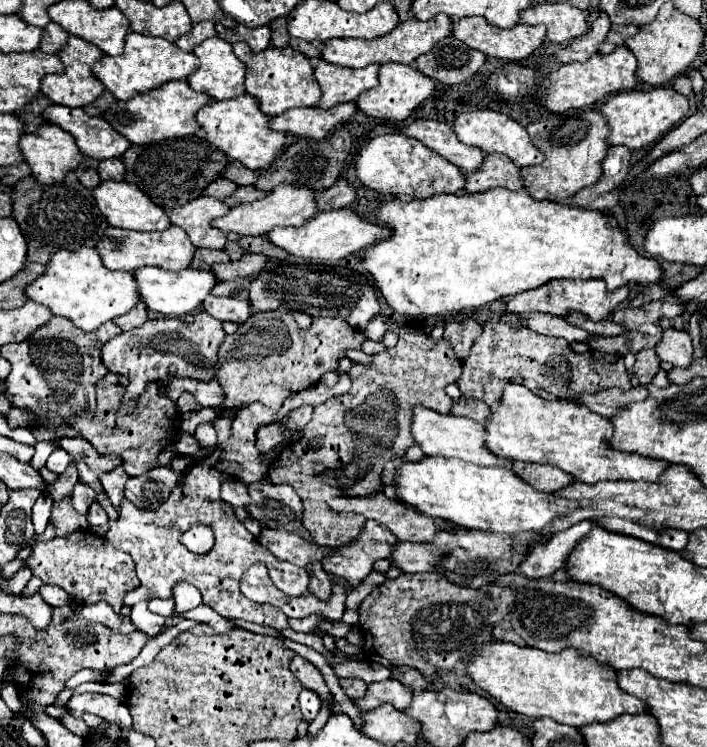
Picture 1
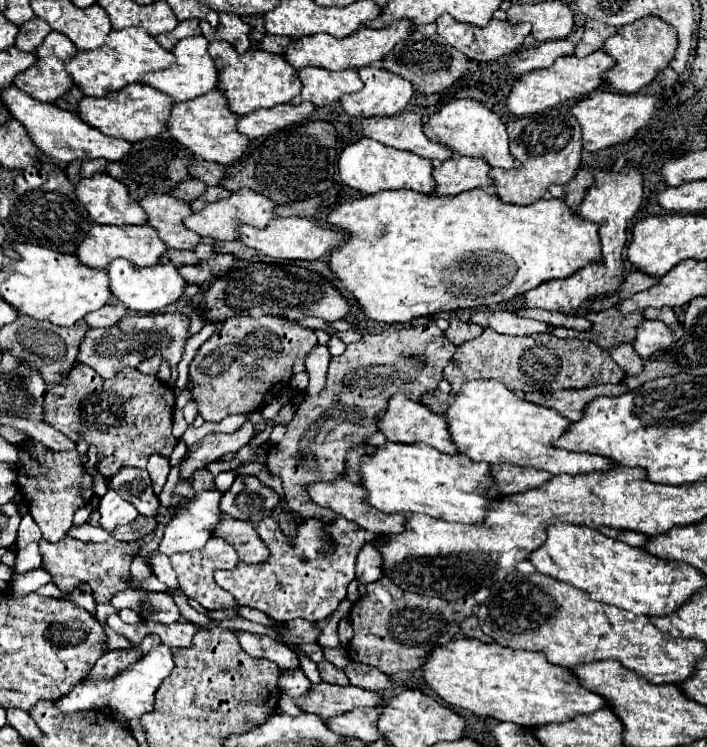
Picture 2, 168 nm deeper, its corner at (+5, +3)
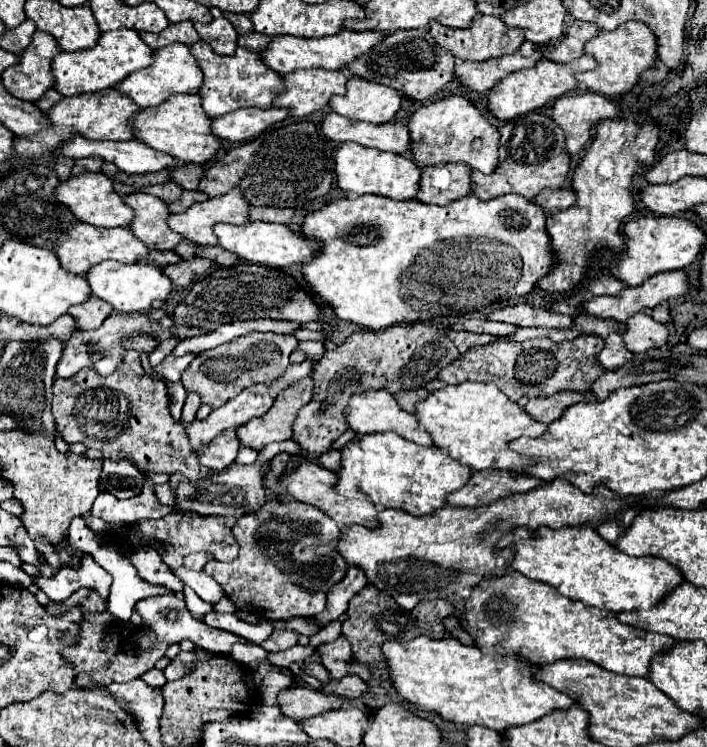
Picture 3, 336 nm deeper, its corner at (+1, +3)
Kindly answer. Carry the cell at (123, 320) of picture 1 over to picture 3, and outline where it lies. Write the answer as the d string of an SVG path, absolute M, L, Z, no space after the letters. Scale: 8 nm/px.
M90 297L90 301L84 301L82 305L72 305L68 315L76 319L78 329L98 329L110 313L112 307L106 301L100 301L98 297Z

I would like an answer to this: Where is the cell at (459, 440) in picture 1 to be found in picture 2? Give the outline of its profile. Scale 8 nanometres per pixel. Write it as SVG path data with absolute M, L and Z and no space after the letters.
M398 393L390 399L388 411L386 411L386 415L380 417L378 427L388 437L388 441L392 441L392 443L426 443L430 447L440 449L442 453L458 453L458 445L452 445L450 431L446 431L446 417L432 413L422 403L410 401L402 393Z

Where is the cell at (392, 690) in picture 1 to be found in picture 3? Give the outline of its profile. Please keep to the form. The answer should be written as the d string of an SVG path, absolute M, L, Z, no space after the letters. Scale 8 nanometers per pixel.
M292 687L278 693L278 705L286 717L302 721L332 709L340 709L344 705L344 699L324 695L322 691L314 691L310 687Z

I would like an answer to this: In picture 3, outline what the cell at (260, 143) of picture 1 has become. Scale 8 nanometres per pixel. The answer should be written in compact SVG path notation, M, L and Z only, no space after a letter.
M172 95L158 107L140 109L130 119L130 127L138 141L144 141L156 151L168 153L184 163L208 163L222 149L222 141L210 133L210 117L204 113L198 95Z

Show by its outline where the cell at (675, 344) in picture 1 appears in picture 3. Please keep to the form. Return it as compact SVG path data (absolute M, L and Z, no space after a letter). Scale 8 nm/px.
M634 313L626 319L626 331L622 339L630 353L644 353L654 347L664 347L668 331L648 313Z

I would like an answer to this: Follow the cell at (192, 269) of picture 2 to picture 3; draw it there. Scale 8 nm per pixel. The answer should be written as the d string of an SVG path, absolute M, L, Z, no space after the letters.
M182 261L162 267L162 273L166 273L176 287L188 287L194 281L194 273L188 267L182 267Z

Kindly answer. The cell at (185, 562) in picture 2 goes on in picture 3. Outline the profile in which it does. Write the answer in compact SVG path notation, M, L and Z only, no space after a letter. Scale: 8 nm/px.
M192 553L184 559L184 567L186 569L194 569L194 571L202 571L202 567L206 565L206 561L210 561L212 557L208 553Z

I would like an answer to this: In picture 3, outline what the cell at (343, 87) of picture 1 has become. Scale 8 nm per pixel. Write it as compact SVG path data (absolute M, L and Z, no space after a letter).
M300 69L282 77L284 91L274 97L272 107L290 109L290 117L302 119L308 113L320 111L328 105L332 95L346 93L346 77L342 71Z

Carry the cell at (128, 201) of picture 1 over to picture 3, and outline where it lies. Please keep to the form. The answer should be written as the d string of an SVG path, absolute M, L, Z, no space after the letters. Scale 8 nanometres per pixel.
M82 173L76 177L70 177L66 181L60 181L54 189L56 199L74 213L74 217L82 223L90 223L94 227L128 227L128 223L134 217L134 211L126 207L122 197L114 191L112 181L104 173Z

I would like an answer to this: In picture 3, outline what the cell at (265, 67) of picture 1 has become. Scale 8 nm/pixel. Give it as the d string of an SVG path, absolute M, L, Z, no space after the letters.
M196 41L190 47L190 53L194 55L194 59L198 61L202 73L204 73L204 81L198 89L198 95L202 99L202 107L206 111L208 117L218 117L218 115L226 115L230 111L242 109L242 107L270 107L272 99L282 93L284 85L282 85L282 77L278 73L274 73L272 69L268 69L266 65L262 65L262 59L258 53L248 51L244 47L238 47L234 55L224 57L224 55L216 55L210 45L206 45L204 41Z

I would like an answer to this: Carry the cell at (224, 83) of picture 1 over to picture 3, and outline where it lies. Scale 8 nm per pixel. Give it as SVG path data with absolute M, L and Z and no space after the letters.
M166 45L162 49L152 51L152 65L140 71L130 73L130 77L122 79L118 85L114 85L116 91L130 97L138 107L154 107L166 101L170 95L176 93L196 93L202 85L202 71L196 63L196 59L190 55L188 45Z

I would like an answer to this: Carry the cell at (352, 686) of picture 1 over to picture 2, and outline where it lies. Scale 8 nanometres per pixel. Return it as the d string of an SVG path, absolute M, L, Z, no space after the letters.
M322 661L318 665L318 669L320 669L320 675L322 675L322 681L326 681L326 683L338 683L338 685L348 685L350 683L348 677L346 677L346 673L342 669L334 667L328 661Z

